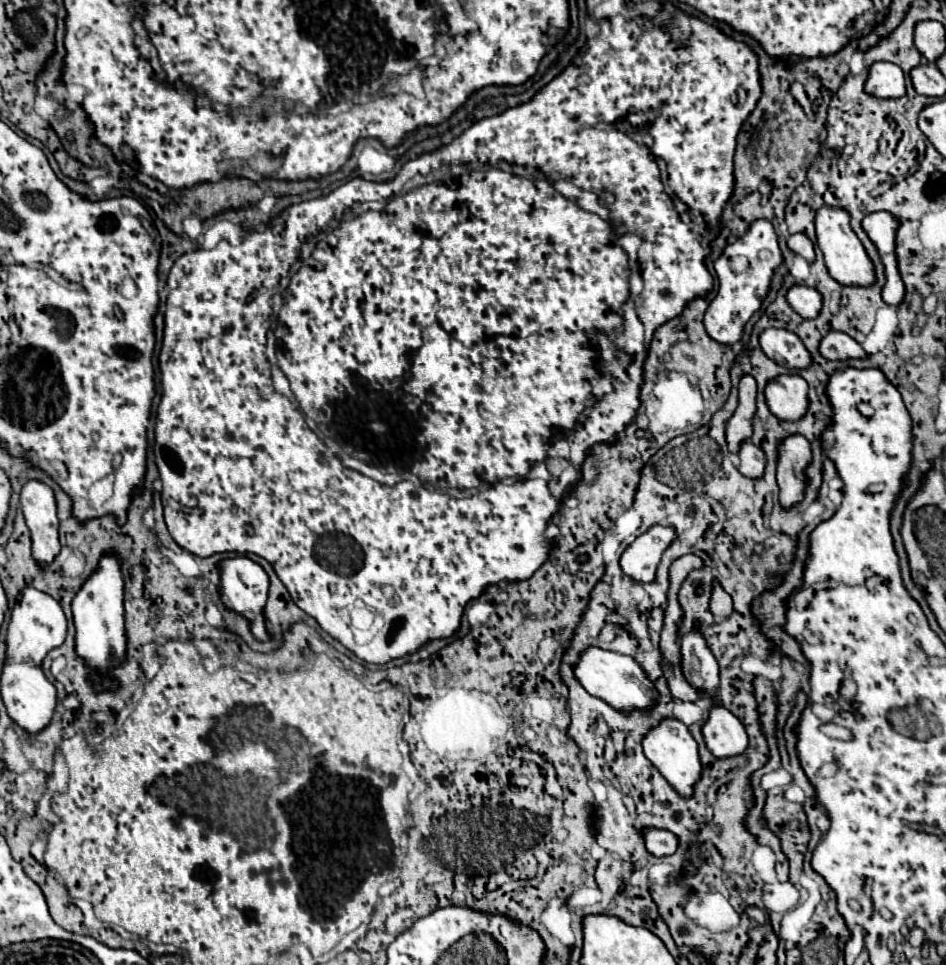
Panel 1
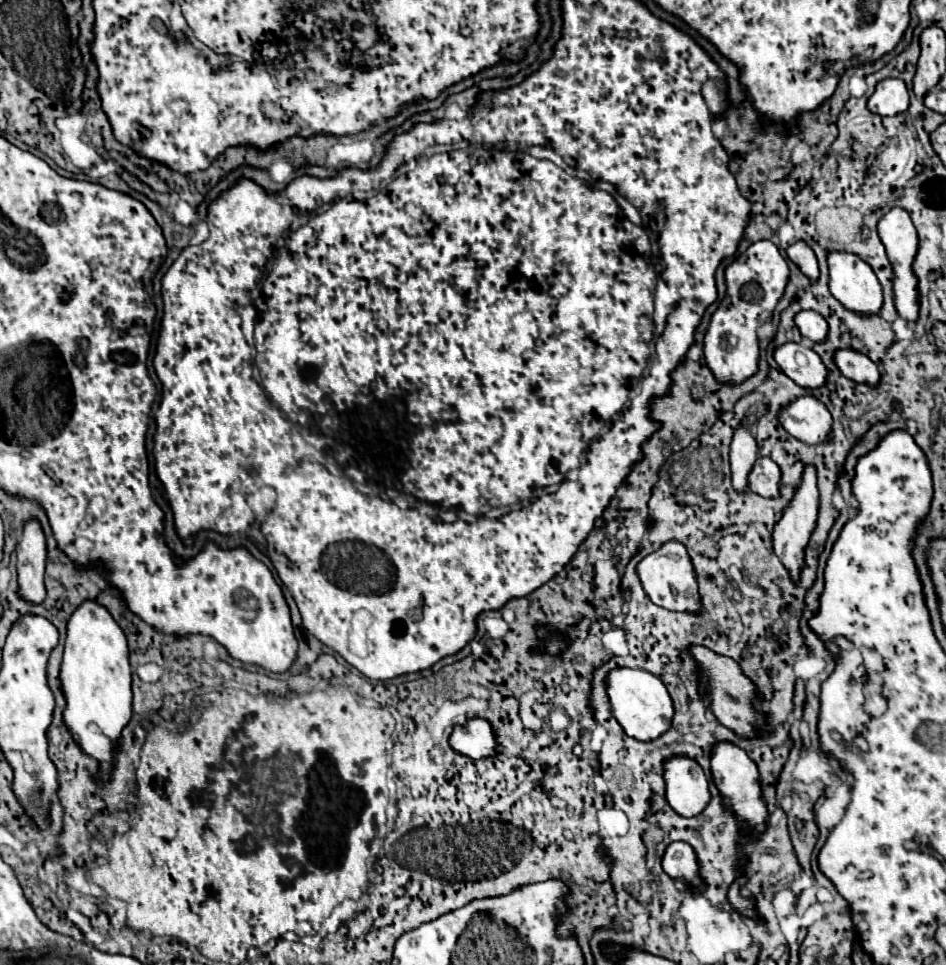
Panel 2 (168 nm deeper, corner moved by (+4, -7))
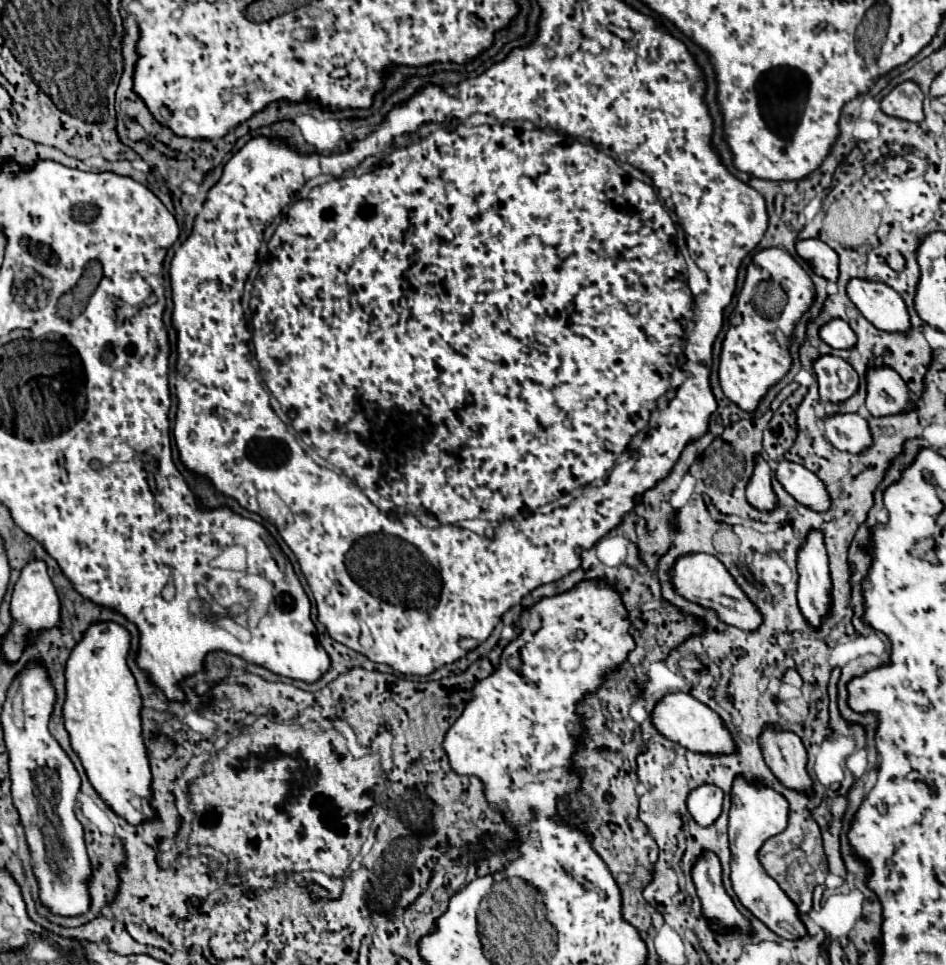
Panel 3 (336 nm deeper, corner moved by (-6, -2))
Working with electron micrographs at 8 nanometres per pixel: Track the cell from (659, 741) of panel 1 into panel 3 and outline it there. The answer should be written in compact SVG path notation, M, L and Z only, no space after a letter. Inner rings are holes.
M701 785L689 793L687 807L701 827L709 827L723 811L723 791L715 785Z

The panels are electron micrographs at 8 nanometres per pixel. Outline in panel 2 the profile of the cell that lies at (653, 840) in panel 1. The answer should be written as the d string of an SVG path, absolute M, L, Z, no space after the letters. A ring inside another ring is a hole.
M673 842L665 848L665 854L661 858L663 870L677 882L691 884L699 882L697 876L697 864L695 864L695 852L687 842Z

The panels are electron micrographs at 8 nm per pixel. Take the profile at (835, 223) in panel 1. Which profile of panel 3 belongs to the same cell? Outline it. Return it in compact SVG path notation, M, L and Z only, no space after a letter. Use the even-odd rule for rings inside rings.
M851 279L847 285L847 295L863 313L863 317L877 329L887 333L907 333L911 329L905 301L885 283Z

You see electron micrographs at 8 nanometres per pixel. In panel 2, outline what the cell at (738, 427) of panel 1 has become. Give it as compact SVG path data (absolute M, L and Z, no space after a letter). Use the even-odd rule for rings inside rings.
M741 422L739 428L735 430L735 436L731 442L731 452L729 452L731 478L733 478L735 490L743 490L747 486L747 474L755 460L757 460L755 436L753 436L749 424Z

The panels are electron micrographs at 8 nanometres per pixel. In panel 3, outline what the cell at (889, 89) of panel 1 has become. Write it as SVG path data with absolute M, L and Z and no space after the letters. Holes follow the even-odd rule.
M905 81L897 85L887 97L883 97L881 109L891 117L923 121L923 93L913 81Z

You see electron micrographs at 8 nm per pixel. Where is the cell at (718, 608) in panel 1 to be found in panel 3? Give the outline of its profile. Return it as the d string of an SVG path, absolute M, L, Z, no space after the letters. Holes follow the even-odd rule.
M765 729L759 737L765 763L787 787L813 797L813 781L807 773L807 751L801 739L787 731Z

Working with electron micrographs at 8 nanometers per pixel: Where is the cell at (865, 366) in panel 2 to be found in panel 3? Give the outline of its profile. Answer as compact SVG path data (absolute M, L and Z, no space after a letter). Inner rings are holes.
M875 367L867 373L867 413L887 417L917 407L907 383L889 367Z

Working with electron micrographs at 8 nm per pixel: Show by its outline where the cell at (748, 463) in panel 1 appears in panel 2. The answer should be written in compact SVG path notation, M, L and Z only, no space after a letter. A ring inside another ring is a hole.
M761 456L755 460L749 472L749 490L759 496L773 498L779 494L779 478L781 478L779 466L773 460Z

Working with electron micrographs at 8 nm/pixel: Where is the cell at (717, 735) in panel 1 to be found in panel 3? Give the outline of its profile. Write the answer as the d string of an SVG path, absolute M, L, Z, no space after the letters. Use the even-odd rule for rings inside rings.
M743 777L735 779L731 791L731 811L729 811L729 845L731 845L731 881L735 895L739 901L757 917L761 919L773 933L783 939L801 939L807 935L807 929L799 917L797 905L785 895L785 891L771 879L759 859L757 851L769 837L785 831L787 827L787 813L789 803L783 795L773 791L771 787L757 787Z

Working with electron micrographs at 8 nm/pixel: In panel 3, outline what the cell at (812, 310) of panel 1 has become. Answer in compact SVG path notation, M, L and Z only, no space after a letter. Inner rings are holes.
M833 319L831 323L827 323L825 327L821 327L821 339L831 345L831 347L837 347L837 349L851 349L855 347L857 339L855 339L855 333L851 331L851 327L841 321L841 319Z

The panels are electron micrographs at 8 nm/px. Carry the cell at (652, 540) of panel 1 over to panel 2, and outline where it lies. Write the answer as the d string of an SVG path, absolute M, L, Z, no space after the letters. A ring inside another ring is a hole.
M669 540L665 542L659 550L647 554L635 568L643 590L655 602L657 606L663 606L667 610L687 610L687 612L699 612L701 602L699 602L699 592L697 592L697 582L695 582L695 572L689 562L687 550L681 542Z

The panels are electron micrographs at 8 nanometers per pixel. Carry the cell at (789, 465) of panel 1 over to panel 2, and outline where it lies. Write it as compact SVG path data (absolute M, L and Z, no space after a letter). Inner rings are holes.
M805 464L803 474L801 474L801 484L795 488L793 498L789 500L789 504L783 508L783 516L781 520L775 524L773 528L773 550L777 554L777 558L785 564L785 568L789 570L789 574L793 576L793 580L797 580L797 574L803 566L803 548L809 542L809 536L815 528L815 520L817 520L817 508L819 508L819 492L817 492L817 472L813 468L813 464Z

